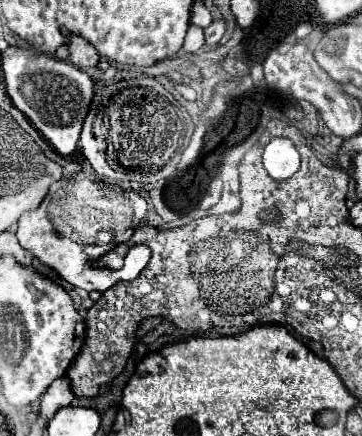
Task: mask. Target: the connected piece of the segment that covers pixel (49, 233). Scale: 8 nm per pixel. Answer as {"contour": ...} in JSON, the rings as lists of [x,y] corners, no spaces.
{"contour":[[[46,197],[38,209],[24,213],[18,221],[16,237],[26,251],[30,251],[42,265],[56,271],[66,283],[88,293],[90,291],[104,293],[122,279],[122,275],[116,271],[100,271],[100,269],[90,269],[86,265],[86,261],[98,259],[102,253],[108,253],[114,245],[78,245],[78,241],[70,241],[70,237],[62,237],[62,233],[58,233],[58,225],[50,219],[50,213],[46,213],[46,209],[50,209],[50,197]]]}

